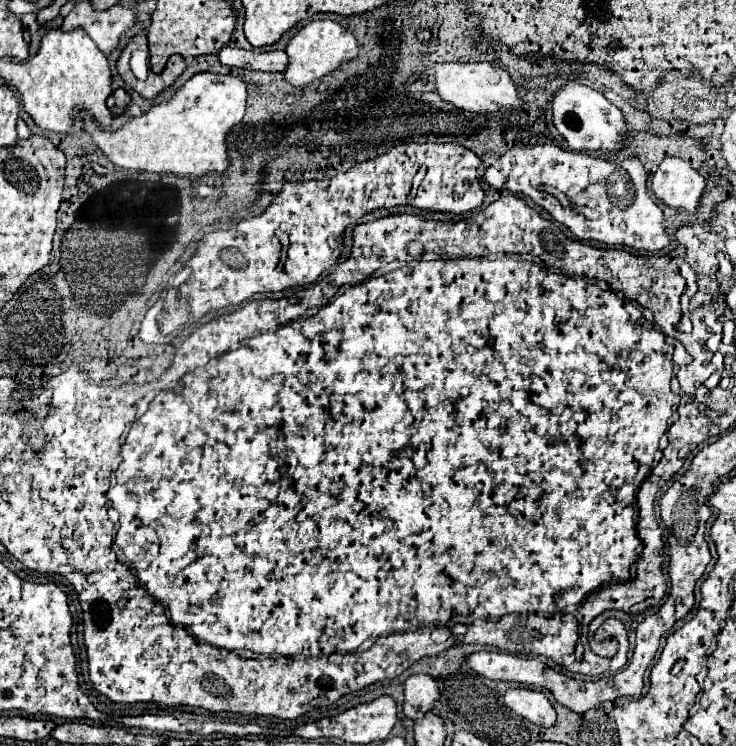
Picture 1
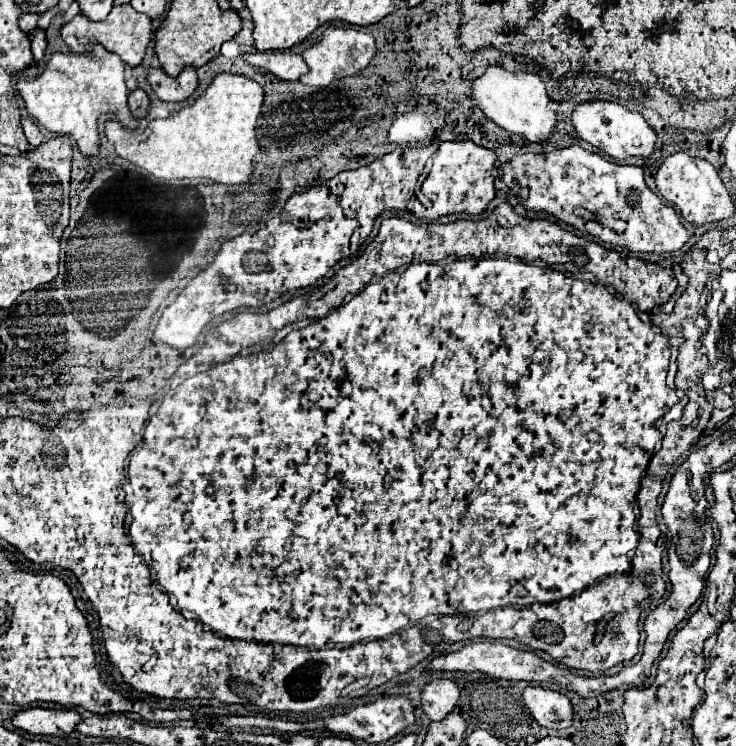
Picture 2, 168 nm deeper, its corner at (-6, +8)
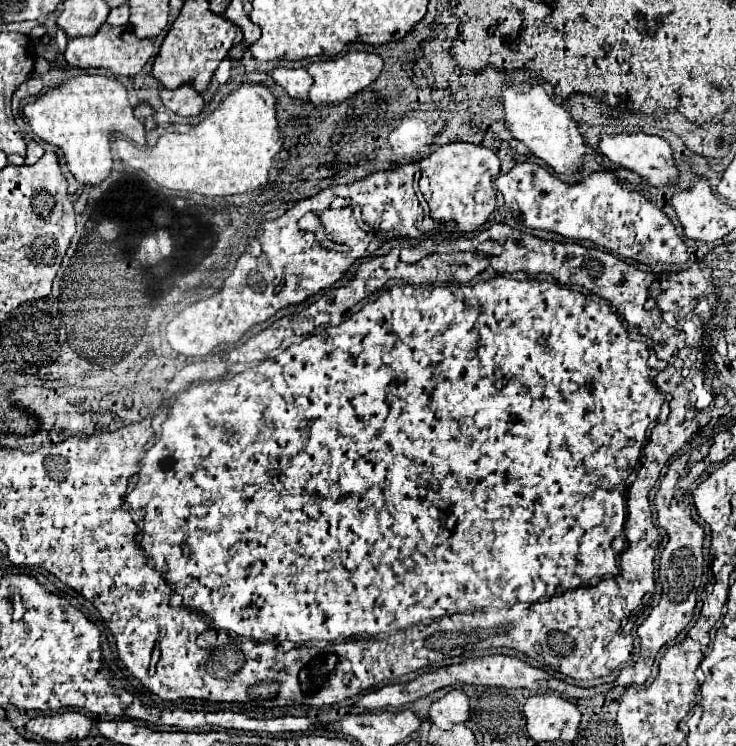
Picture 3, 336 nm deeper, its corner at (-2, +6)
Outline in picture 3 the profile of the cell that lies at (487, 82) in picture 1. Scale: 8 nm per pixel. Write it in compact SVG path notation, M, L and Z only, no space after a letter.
M529 84L527 90L519 86L505 88L501 92L501 102L505 110L505 124L511 136L523 142L531 150L531 154L541 158L555 172L563 172L563 174L571 174L583 164L585 140L581 138L579 126L573 122L573 118L565 108L557 106L549 98L549 94L543 90L541 84Z

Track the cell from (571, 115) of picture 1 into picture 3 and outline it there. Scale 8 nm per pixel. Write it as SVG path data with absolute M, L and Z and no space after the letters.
M615 134L615 136L601 136L599 140L599 152L605 154L613 164L623 166L627 170L633 170L641 176L645 176L653 186L661 186L661 184L669 184L677 180L677 166L673 162L671 156L671 148L667 144L667 140L663 140L661 136L653 136L653 134Z

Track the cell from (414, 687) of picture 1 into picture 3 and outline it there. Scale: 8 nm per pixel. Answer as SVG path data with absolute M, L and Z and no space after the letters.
M451 690L443 698L435 700L429 710L429 720L441 730L451 730L453 724L469 718L469 698L463 690Z

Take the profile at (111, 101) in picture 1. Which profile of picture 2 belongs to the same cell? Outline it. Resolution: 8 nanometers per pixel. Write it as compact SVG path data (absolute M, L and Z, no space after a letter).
M135 90L131 92L129 96L129 108L133 112L135 118L145 118L147 112L149 112L149 96L143 92L143 90Z

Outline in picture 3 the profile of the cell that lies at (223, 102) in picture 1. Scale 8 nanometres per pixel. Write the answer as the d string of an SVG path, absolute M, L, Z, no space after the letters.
M245 82L237 90L233 90L229 96L225 96L215 108L215 112L205 116L199 124L193 124L189 132L165 132L157 138L157 144L151 148L137 146L127 138L115 138L113 144L117 148L119 158L125 164L137 170L143 170L163 188L197 192L205 196L227 196L227 194L243 194L251 190L261 190L267 186L267 172L273 164L273 156L283 146L283 136L279 134L277 120L275 120L275 98L269 94L265 86Z

